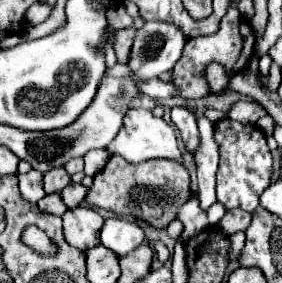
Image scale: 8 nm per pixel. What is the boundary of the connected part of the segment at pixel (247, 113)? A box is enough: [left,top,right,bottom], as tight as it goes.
[228,101,266,123]

